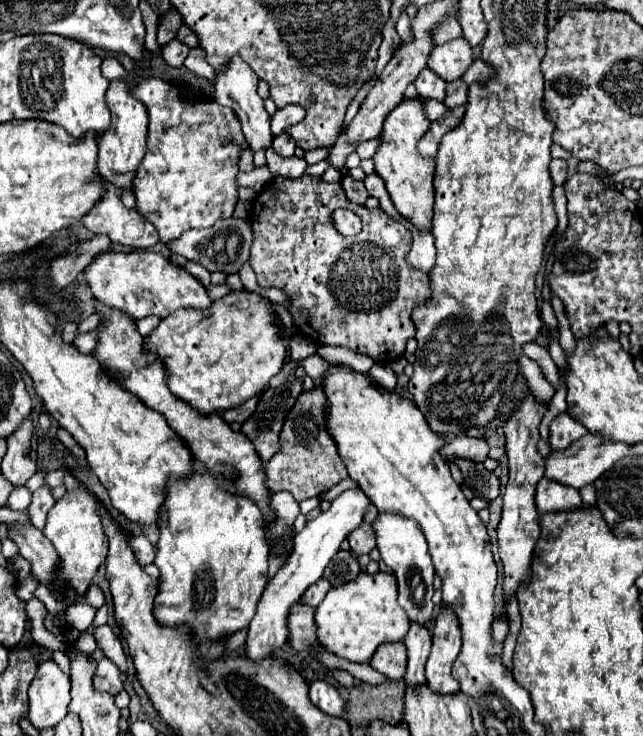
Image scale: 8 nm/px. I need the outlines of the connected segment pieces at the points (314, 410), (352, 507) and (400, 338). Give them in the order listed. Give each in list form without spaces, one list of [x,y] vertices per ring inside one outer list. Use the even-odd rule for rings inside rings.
[[[320,387],[304,391],[296,399],[280,431],[280,451],[262,465],[266,473],[266,487],[272,489],[272,493],[290,491],[296,501],[304,501],[308,497],[318,497],[326,493],[330,487],[348,477],[336,443],[326,431],[326,411],[328,399],[324,397]]]
[[[358,487],[348,489],[340,497],[336,497],[332,501],[332,507],[328,511],[324,511],[314,521],[306,523],[302,533],[294,535],[292,553],[288,555],[288,559],[284,561],[284,565],[280,567],[276,577],[272,577],[268,581],[268,585],[264,589],[264,595],[262,595],[262,599],[258,603],[256,615],[254,615],[252,623],[250,623],[248,641],[246,641],[246,657],[248,659],[260,661],[260,659],[272,655],[272,651],[276,647],[284,645],[284,641],[288,639],[288,621],[286,619],[288,619],[292,607],[300,601],[302,593],[322,577],[326,565],[338,553],[340,543],[348,537],[348,533],[362,523],[362,517],[364,517],[364,511],[366,511],[368,503],[370,501],[362,493],[362,489],[358,489]]]
[[[310,175],[298,179],[276,177],[254,197],[250,221],[254,233],[250,265],[258,277],[258,285],[264,289],[282,289],[288,295],[292,323],[302,335],[314,339],[318,345],[348,347],[378,363],[390,363],[404,355],[406,341],[416,333],[410,313],[430,297],[426,273],[412,269],[404,259],[412,245],[412,235],[406,225],[390,219],[380,207],[366,209],[348,201],[340,183],[326,183],[322,177]],[[338,207],[352,209],[362,217],[362,233],[342,237],[332,227],[330,213]]]

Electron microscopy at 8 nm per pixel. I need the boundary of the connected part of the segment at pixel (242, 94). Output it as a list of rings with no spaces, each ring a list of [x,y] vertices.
[[[232,57],[228,69],[224,73],[216,73],[216,85],[214,85],[214,101],[220,105],[230,107],[240,123],[242,123],[242,131],[246,137],[246,143],[252,151],[264,151],[272,145],[272,131],[270,131],[270,115],[264,109],[264,101],[262,97],[256,93],[256,85],[258,85],[258,77],[256,73],[240,59],[240,57]]]

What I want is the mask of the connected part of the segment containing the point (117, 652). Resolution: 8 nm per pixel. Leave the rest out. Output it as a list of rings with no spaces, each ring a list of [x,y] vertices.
[[[108,625],[96,627],[96,629],[94,629],[94,639],[96,639],[98,649],[102,649],[104,655],[106,655],[112,663],[116,663],[116,665],[122,669],[122,673],[126,673],[126,655],[124,655],[124,651],[122,651],[120,639],[112,633],[112,629],[110,629]]]

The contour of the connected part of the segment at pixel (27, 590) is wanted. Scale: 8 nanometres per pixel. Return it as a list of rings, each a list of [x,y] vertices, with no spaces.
[[[28,577],[28,579],[22,579],[18,583],[18,589],[16,589],[16,595],[22,599],[22,601],[30,601],[34,597],[34,589],[36,589],[36,579],[34,577]]]

